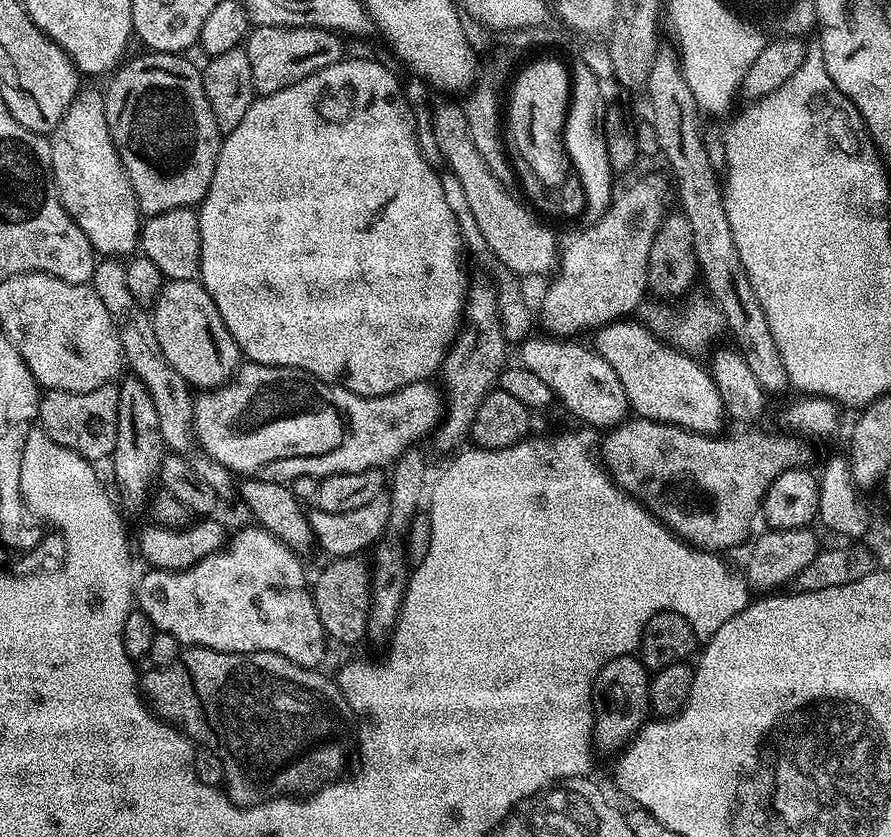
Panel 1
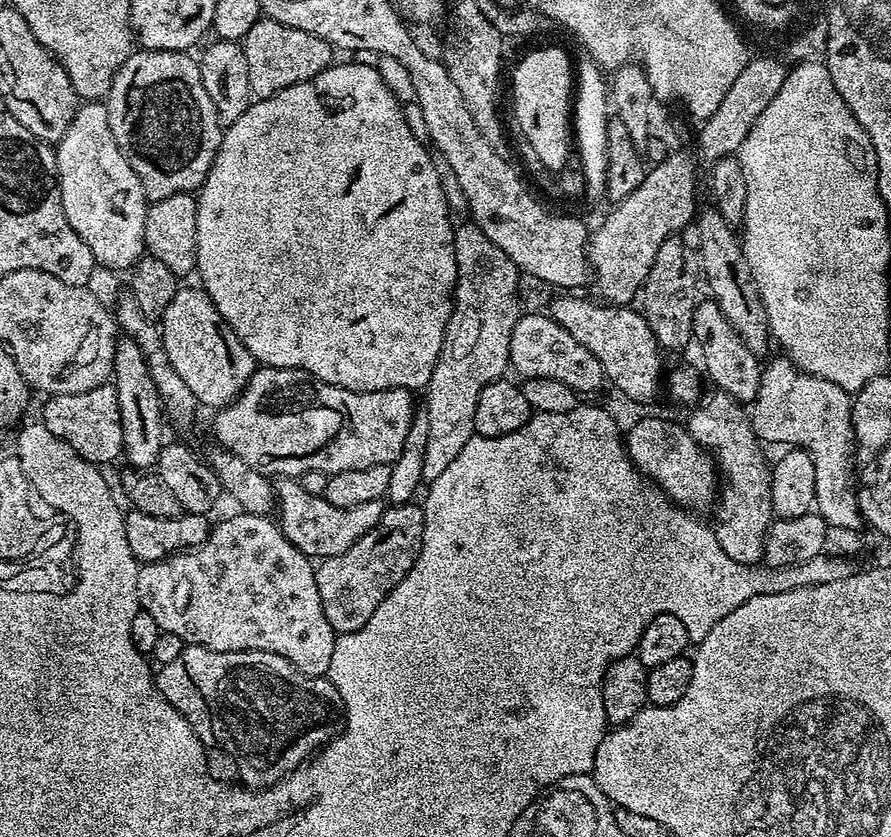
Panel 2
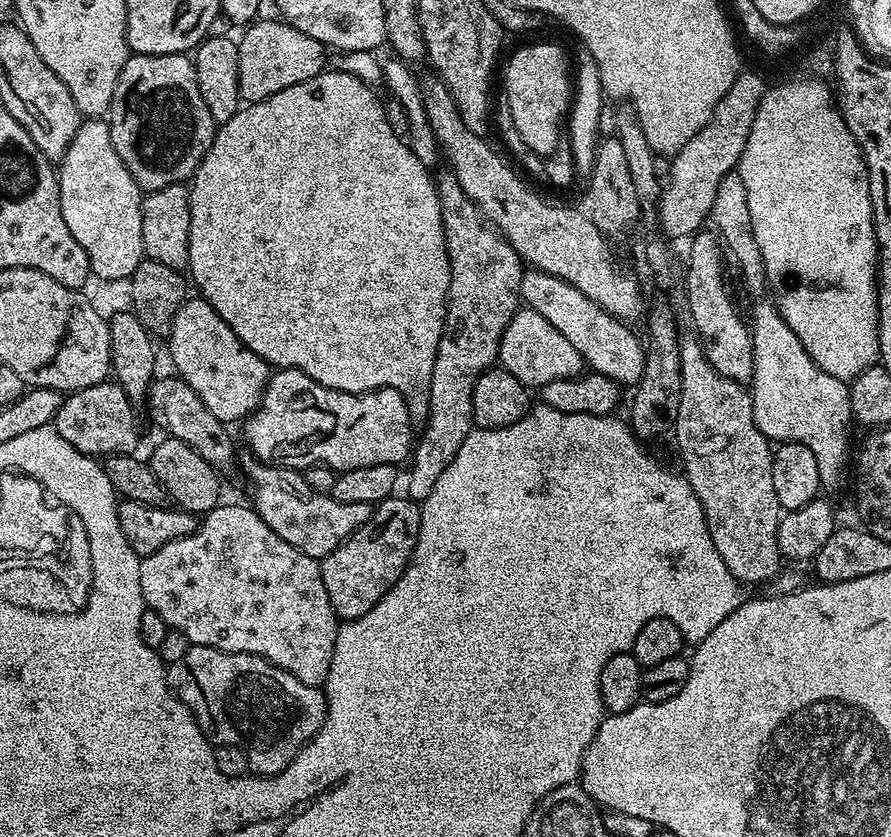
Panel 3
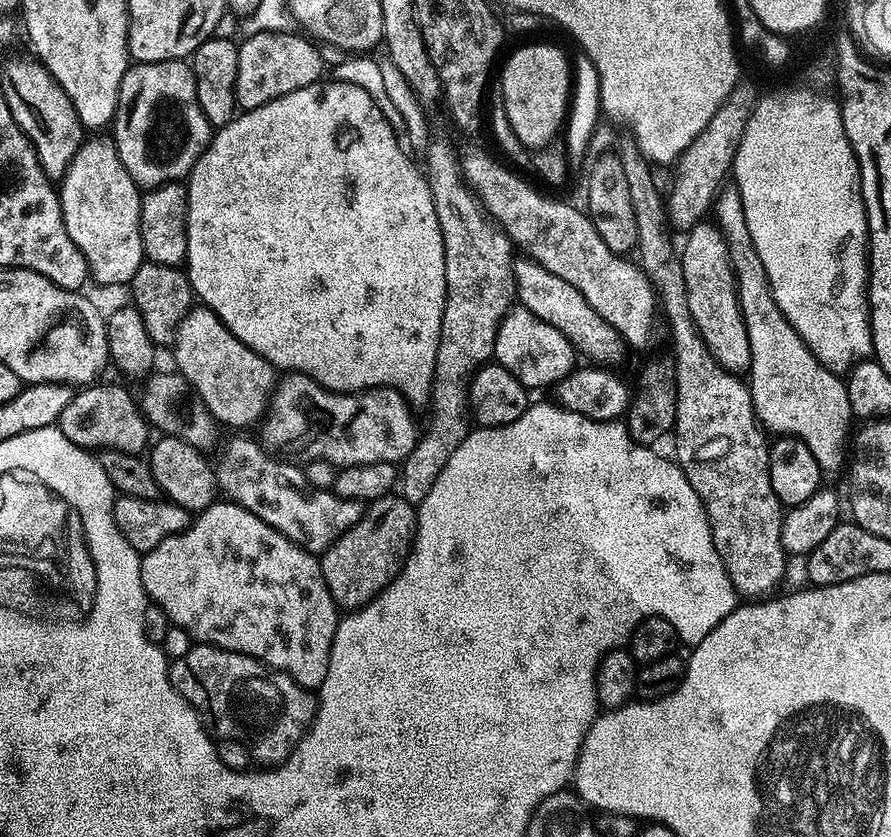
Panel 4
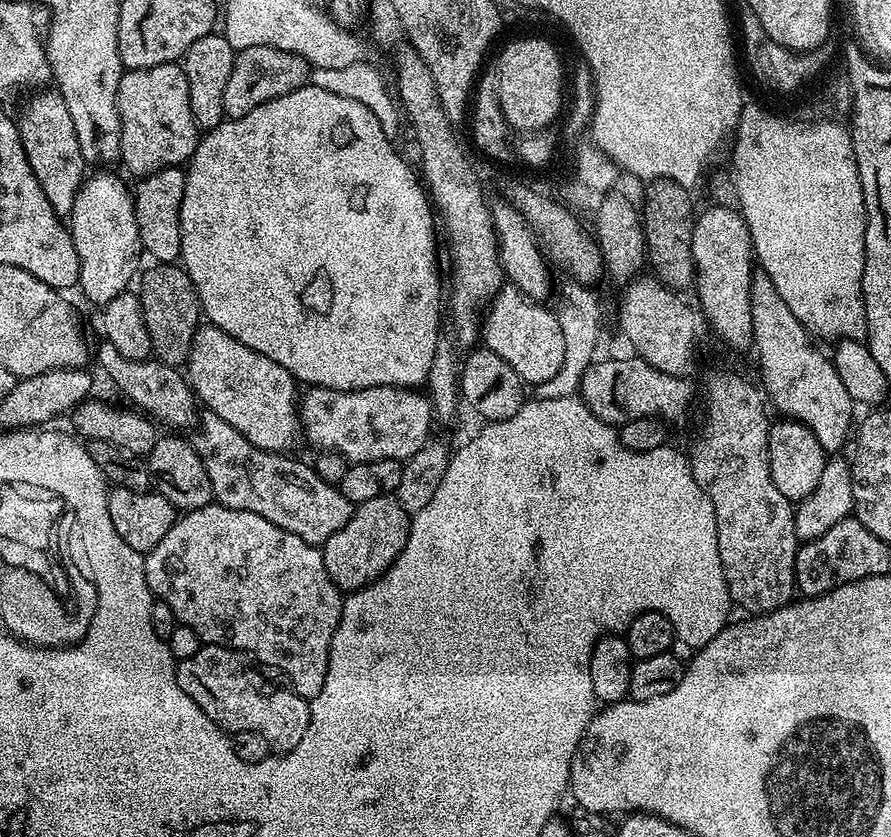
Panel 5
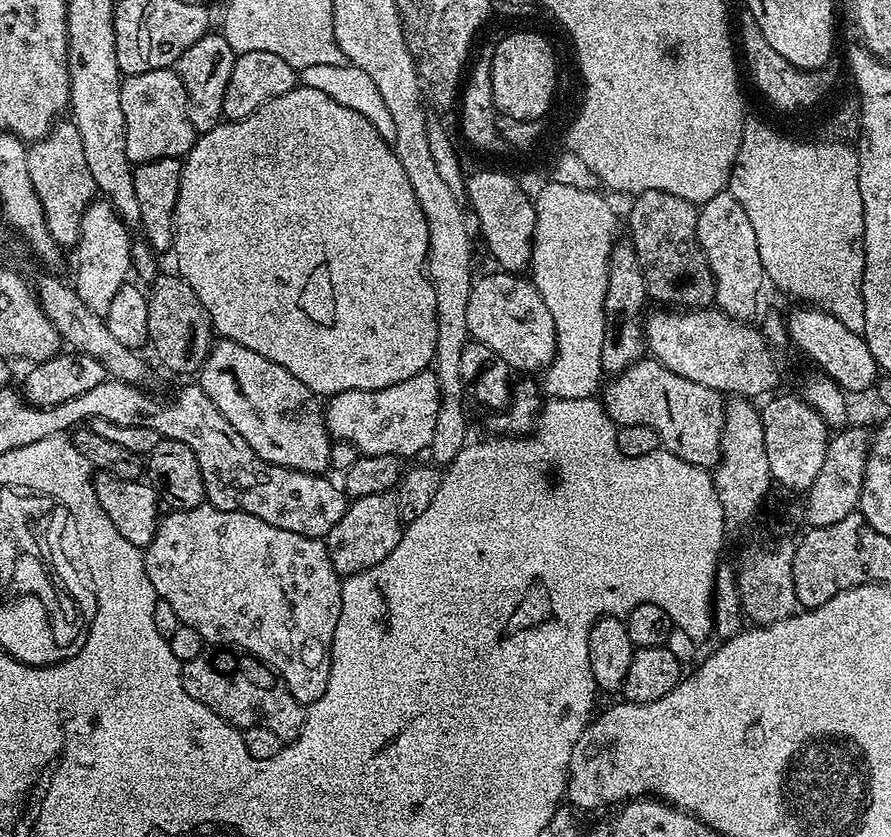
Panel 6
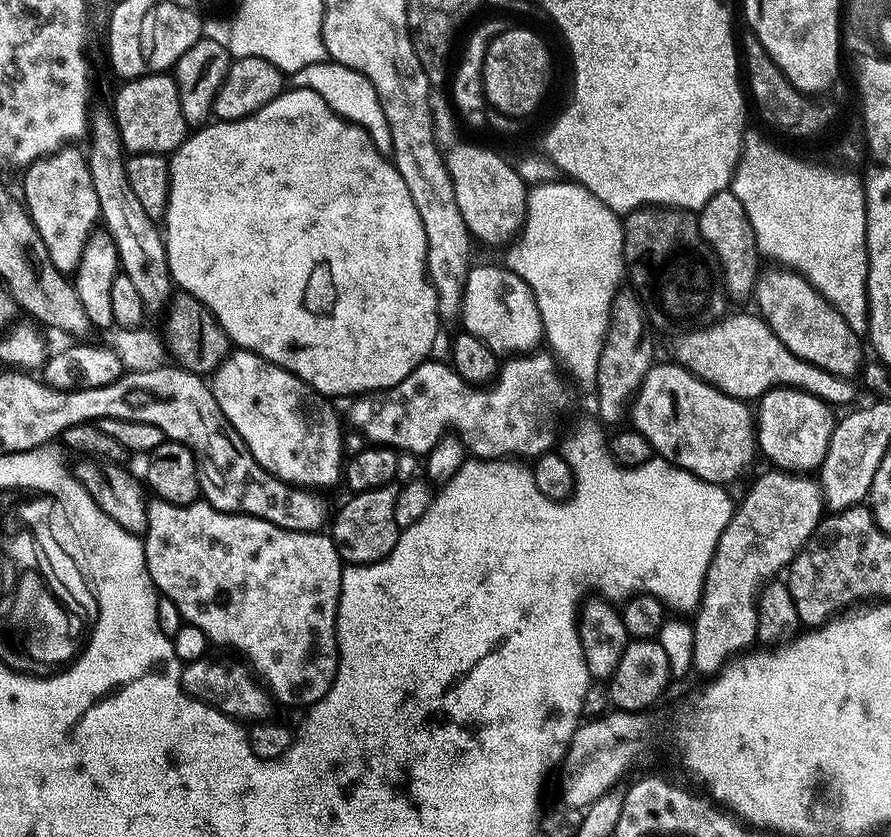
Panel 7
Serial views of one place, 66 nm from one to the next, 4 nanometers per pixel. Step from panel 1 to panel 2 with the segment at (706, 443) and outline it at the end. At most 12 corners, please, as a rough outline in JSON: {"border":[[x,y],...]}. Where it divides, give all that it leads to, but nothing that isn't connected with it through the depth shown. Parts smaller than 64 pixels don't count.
{"border":[[644,416],[628,459],[672,503],[704,514],[718,468],[683,423]]}

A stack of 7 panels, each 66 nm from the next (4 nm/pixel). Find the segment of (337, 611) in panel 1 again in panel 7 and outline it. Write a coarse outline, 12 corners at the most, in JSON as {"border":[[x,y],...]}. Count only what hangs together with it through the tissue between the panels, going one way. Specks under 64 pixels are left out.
{"border":[[399,487],[347,497],[330,524],[345,565],[394,550]]}

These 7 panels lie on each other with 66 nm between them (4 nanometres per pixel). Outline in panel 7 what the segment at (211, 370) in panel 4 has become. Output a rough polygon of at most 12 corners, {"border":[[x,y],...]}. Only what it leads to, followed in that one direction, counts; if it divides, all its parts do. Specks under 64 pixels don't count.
{"border":[[258,354],[210,376],[222,414],[270,474],[342,480],[333,401]]}

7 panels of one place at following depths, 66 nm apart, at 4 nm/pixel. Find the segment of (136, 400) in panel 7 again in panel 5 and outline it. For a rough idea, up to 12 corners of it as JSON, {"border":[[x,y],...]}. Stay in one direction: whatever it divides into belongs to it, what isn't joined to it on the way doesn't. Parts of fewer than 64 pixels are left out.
{"border":[[204,410],[191,433],[217,504],[322,546],[354,505],[315,467]]}

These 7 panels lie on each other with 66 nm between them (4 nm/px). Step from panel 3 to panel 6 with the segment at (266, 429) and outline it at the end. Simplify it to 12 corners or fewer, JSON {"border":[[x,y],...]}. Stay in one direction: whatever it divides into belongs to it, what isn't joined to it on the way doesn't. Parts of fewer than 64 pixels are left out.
{"border":[[436,373],[327,397],[332,440],[416,456],[440,413]]}

